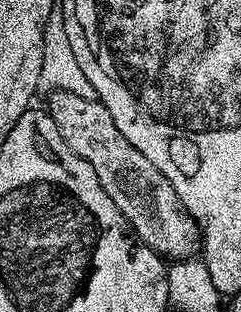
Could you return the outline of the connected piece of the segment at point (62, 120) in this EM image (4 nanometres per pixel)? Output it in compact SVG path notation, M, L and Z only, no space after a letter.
M51 92L47 100L50 101L44 104L45 111L49 112L52 122L56 122L60 138L96 170L104 194L116 202L120 214L133 226L139 240L170 262L193 257L200 248L198 222L188 214L168 178L116 130L116 122L112 122L112 114L108 114L103 104L97 98L89 100L67 92Z

